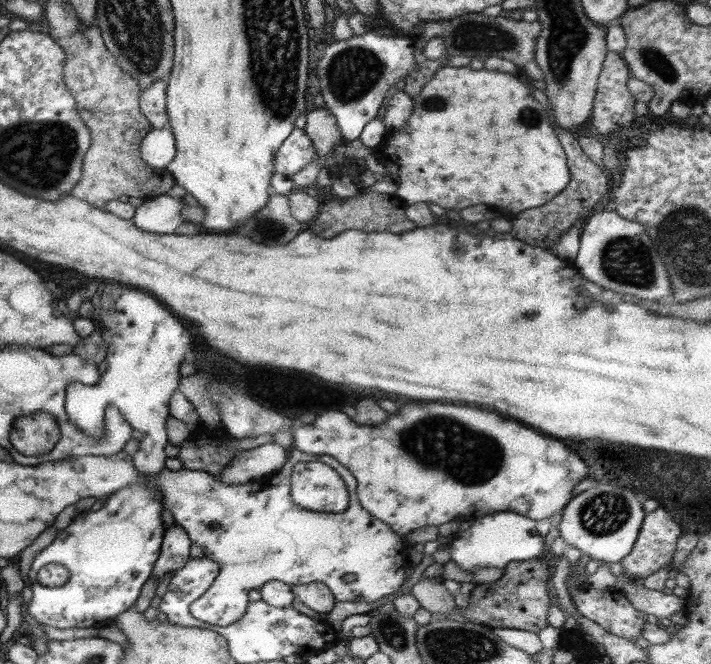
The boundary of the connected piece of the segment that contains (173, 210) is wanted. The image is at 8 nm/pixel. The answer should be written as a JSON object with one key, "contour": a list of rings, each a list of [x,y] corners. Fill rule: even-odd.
{"contour":[[[167,194],[146,198],[135,210],[132,224],[146,233],[173,234],[185,222],[182,207],[182,199],[172,198]]]}

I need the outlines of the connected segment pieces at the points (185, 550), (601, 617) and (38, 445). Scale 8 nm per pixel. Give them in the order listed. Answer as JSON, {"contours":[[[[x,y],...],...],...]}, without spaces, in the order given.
{"contours":[[[[166,525],[161,551],[152,571],[157,584],[168,572],[180,570],[189,561],[191,543],[188,533],[181,526]]],[[[588,583],[578,588],[569,586],[568,590],[583,617],[626,640],[641,636],[643,626],[647,623],[646,615],[636,610],[620,590],[597,589]]],[[[34,412],[21,416],[13,423],[8,444],[22,454],[33,457],[49,453],[60,438],[58,422],[48,412]]]]}

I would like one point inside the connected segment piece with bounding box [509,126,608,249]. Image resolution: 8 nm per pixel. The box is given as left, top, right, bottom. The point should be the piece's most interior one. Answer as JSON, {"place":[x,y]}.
{"place":[543,227]}

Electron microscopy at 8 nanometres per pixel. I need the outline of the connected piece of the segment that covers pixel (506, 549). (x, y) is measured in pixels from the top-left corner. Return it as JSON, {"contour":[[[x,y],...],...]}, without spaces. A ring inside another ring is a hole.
{"contour":[[[514,511],[496,512],[480,518],[464,531],[458,530],[451,537],[447,548],[450,549],[451,559],[469,573],[477,568],[503,569],[512,561],[543,557],[544,540],[550,528],[550,519],[532,520]]]}

